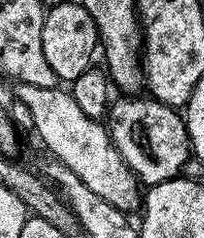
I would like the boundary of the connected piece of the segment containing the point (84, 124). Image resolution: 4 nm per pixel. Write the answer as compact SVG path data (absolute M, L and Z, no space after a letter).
M18 84L16 90L16 99L32 110L33 131L38 132L43 146L51 152L49 155L68 166L68 170L72 170L72 174L76 174L76 178L80 178L80 182L84 182L88 190L100 194L104 202L112 202L112 206L129 213L130 204L137 200L139 203L140 181L124 162L124 158L120 158L107 125L102 120L88 118L88 114L84 114L84 110L76 106L76 98L65 87L41 88L31 84Z

